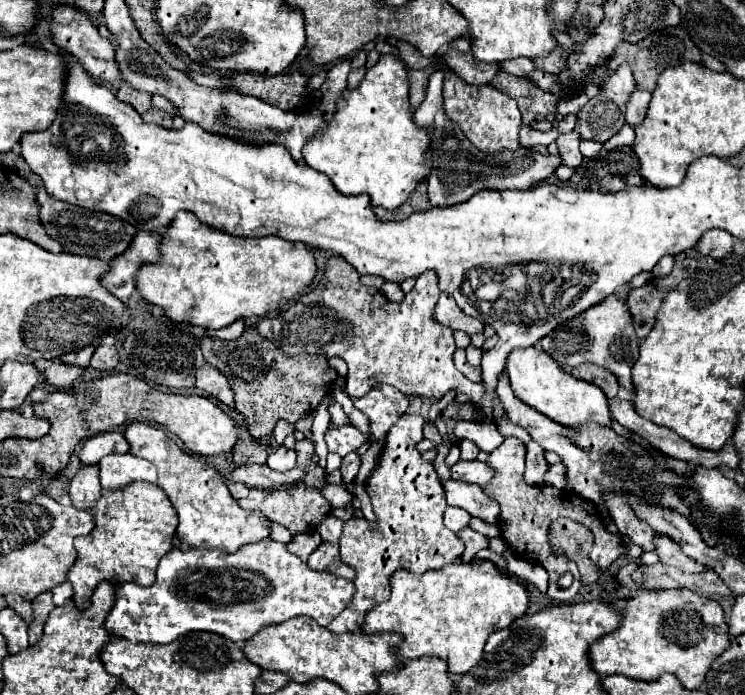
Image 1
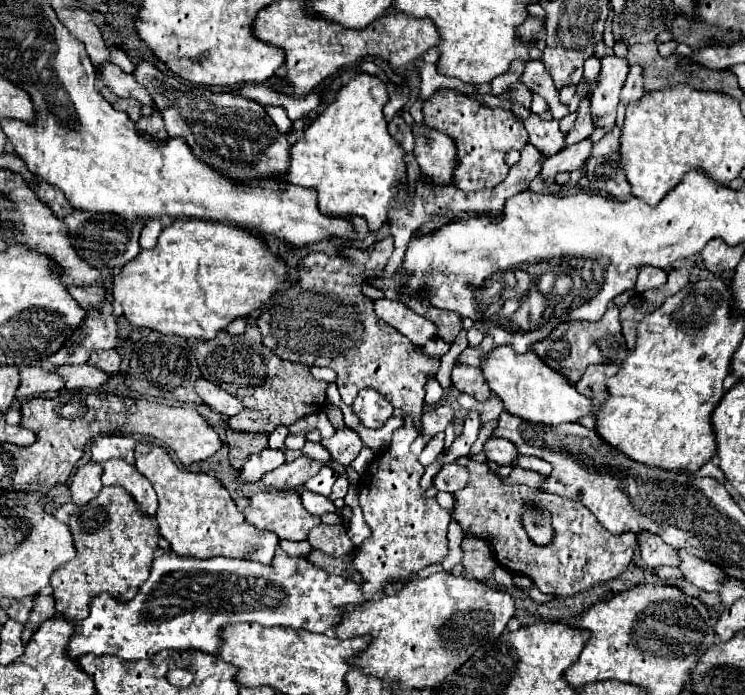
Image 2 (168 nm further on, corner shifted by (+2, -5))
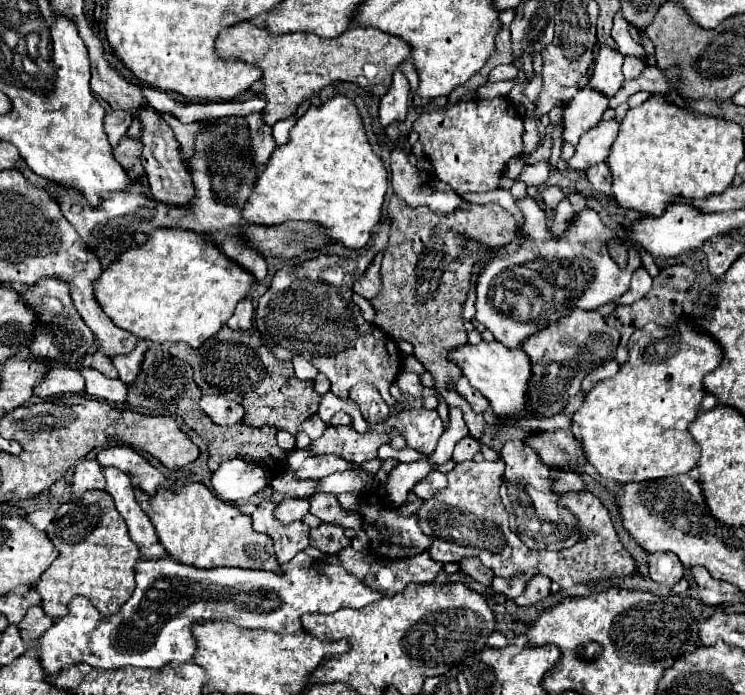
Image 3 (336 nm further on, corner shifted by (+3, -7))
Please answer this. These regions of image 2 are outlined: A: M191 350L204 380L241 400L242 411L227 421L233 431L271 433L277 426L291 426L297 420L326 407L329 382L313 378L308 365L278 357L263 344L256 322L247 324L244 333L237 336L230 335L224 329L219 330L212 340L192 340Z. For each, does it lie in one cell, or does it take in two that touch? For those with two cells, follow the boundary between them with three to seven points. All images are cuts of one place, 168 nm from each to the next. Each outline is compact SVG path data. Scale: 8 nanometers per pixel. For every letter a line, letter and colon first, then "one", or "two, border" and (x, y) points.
A: one

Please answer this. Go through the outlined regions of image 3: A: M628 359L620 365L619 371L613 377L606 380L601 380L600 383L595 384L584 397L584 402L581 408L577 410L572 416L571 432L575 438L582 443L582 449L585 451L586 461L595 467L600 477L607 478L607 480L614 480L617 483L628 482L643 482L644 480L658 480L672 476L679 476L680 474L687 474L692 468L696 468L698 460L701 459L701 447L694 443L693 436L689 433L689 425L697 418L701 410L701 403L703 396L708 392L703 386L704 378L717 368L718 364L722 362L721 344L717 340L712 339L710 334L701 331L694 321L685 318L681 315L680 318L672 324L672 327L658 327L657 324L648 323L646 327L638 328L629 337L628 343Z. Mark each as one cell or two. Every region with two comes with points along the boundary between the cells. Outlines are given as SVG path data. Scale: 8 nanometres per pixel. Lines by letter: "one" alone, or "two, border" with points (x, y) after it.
A: one

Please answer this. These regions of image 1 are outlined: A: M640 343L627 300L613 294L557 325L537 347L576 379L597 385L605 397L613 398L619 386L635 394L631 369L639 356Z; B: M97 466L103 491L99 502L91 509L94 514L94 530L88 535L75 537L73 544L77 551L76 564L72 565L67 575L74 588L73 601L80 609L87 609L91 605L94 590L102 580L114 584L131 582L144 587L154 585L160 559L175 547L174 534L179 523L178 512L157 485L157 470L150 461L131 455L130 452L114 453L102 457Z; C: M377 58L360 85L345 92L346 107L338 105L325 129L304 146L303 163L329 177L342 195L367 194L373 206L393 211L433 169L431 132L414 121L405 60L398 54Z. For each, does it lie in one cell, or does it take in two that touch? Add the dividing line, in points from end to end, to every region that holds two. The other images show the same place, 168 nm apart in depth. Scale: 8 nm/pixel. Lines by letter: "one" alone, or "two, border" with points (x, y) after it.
A: two, border (568, 370), (582, 362), (592, 362), (606, 368), (616, 378), (619, 385)
B: two, border (156, 484), (148, 480), (138, 479), (118, 491), (103, 490)
C: one

